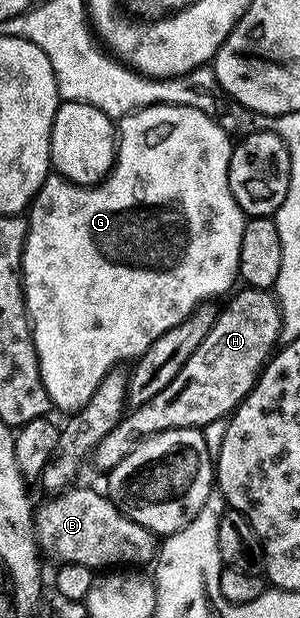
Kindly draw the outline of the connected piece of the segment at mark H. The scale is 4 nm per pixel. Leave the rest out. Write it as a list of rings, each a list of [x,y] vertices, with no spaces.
[[[239,290],[228,299],[230,302],[225,307],[218,309],[211,332],[207,332],[203,344],[191,352],[191,360],[179,368],[179,376],[175,376],[159,396],[151,396],[147,404],[132,407],[115,428],[99,440],[91,462],[102,472],[115,469],[142,440],[153,434],[175,428],[206,428],[212,422],[228,419],[241,405],[281,338],[281,308],[268,290]]]

